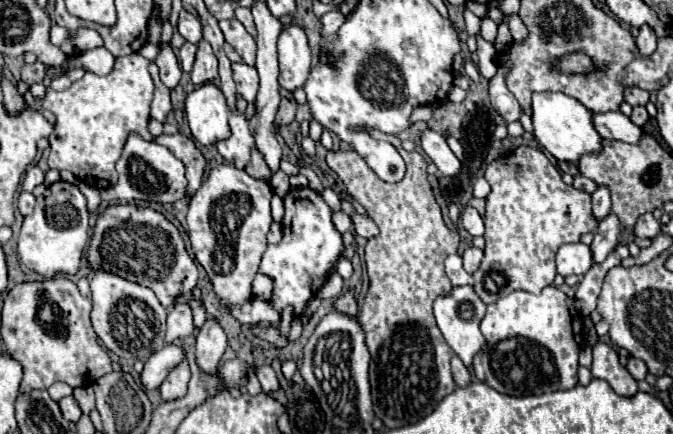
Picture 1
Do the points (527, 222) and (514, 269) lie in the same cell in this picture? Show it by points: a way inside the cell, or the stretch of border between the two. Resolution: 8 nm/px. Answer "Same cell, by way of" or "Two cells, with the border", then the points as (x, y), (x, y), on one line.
Same cell, by way of (528, 263), (519, 272)

